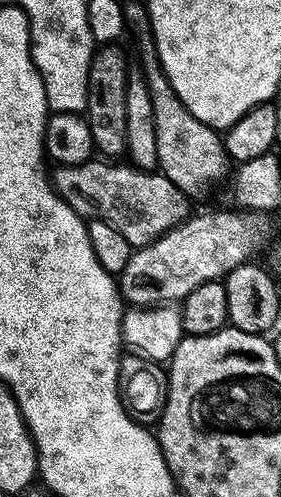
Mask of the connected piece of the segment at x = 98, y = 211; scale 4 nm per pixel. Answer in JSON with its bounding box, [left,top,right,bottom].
[52,161,191,249]

